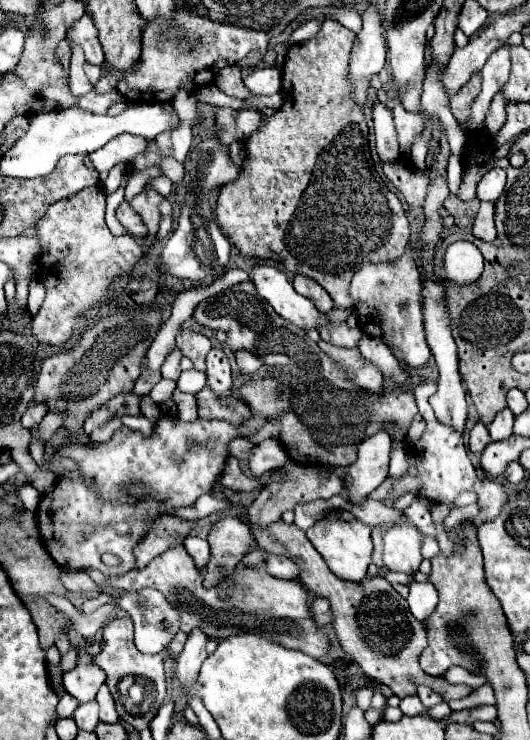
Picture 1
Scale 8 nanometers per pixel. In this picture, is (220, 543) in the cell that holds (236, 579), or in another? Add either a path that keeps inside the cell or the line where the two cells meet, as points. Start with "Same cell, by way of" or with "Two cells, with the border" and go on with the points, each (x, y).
Two cells, with the border (205, 568), (206, 574), (204, 575), (203, 584), (207, 588), (212, 588), (220, 582), (220, 579), (226, 573), (240, 565)

